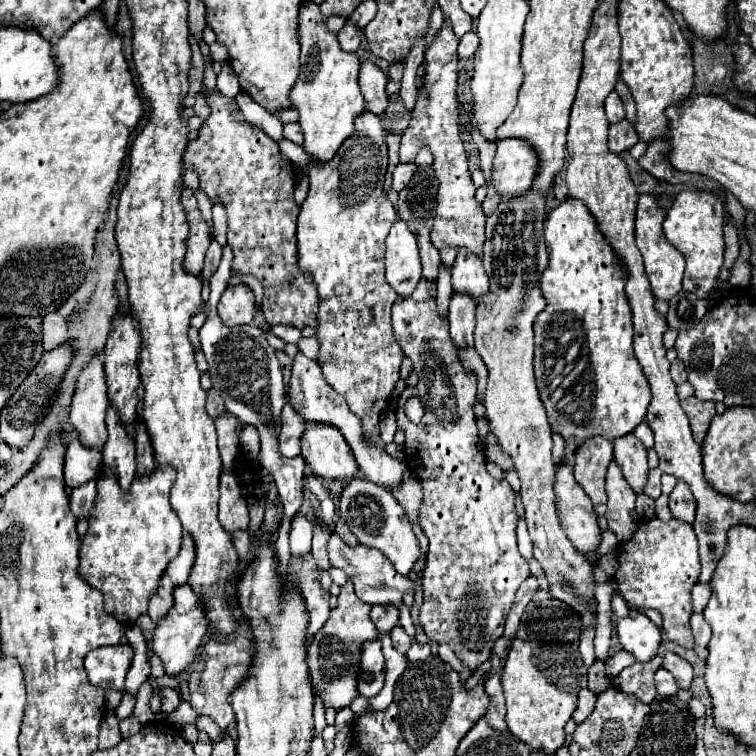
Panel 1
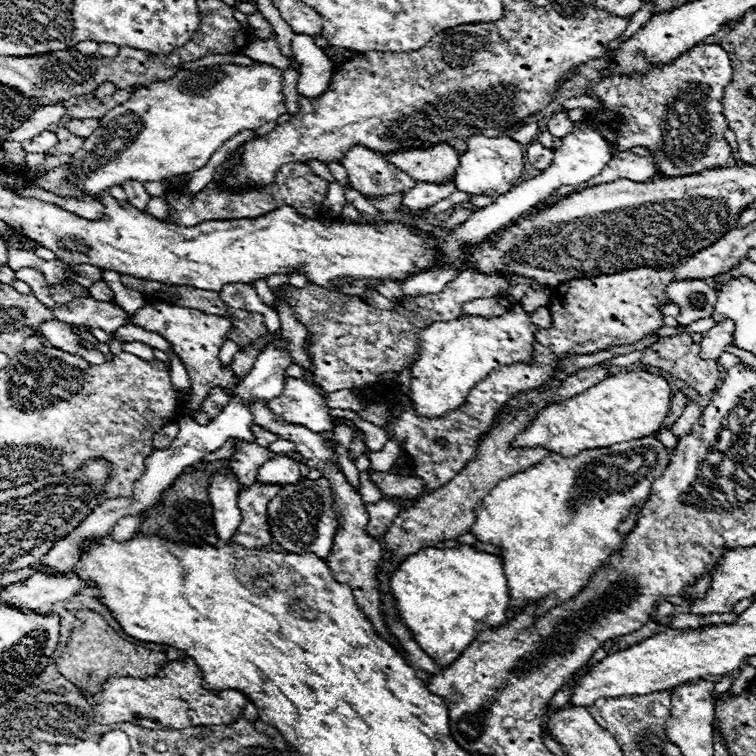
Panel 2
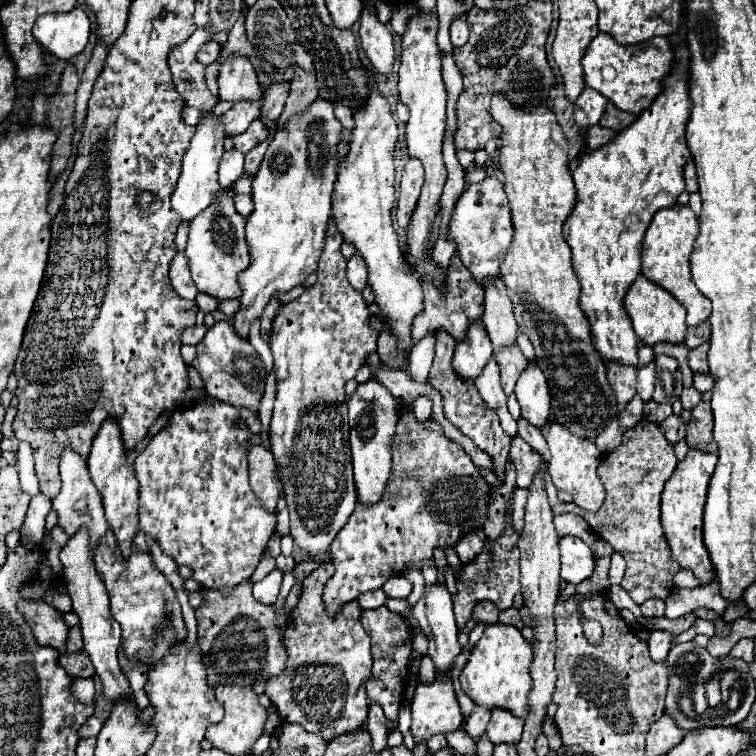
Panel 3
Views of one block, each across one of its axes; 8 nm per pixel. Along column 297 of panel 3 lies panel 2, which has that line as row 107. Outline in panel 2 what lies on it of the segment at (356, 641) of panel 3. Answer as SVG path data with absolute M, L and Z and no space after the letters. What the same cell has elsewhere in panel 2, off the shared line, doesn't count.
M702 44L694 46L690 52L682 54L672 64L654 66L646 74L638 76L616 76L602 80L598 86L590 90L604 102L604 110L592 114L590 118L602 130L606 140L610 142L610 150L616 154L620 150L630 150L634 146L646 146L654 152L654 158L660 164L660 176L684 176L702 172L706 168L724 166L730 160L730 146L724 140L724 132L728 130L728 120L724 116L724 88L730 84L732 68L726 50L718 44Z

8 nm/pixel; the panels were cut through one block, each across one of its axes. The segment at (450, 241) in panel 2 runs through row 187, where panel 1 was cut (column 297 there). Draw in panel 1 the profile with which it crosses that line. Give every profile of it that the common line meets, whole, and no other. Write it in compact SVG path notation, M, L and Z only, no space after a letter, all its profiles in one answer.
M296 514L292 518L292 530L290 530L290 552L292 558L304 560L310 556L310 542L312 542L312 524L302 516Z

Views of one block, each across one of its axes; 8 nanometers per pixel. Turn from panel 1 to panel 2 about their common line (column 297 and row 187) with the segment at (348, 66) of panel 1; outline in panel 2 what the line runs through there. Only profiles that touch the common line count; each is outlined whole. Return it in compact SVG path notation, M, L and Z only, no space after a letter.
M256 62L254 66L214 64L194 70L180 70L174 78L140 88L130 96L128 102L106 112L100 118L100 126L94 130L94 134L86 138L84 148L72 154L72 180L82 190L90 194L100 194L104 190L110 190L110 186L114 184L122 184L124 180L160 182L168 176L190 174L206 166L210 156L234 134L242 130L254 130L286 112L282 80L282 70L264 62Z

